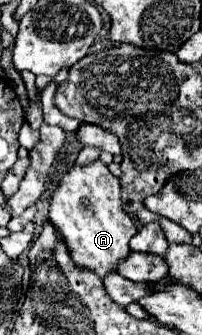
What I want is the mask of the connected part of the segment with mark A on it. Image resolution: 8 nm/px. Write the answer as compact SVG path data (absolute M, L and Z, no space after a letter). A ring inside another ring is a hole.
M100 160L86 166L74 166L62 176L60 186L52 196L50 222L62 234L74 264L100 278L118 272L118 264L130 254L128 242L138 232L136 222L122 208L118 178ZM82 200L88 200L90 206L84 206Z

